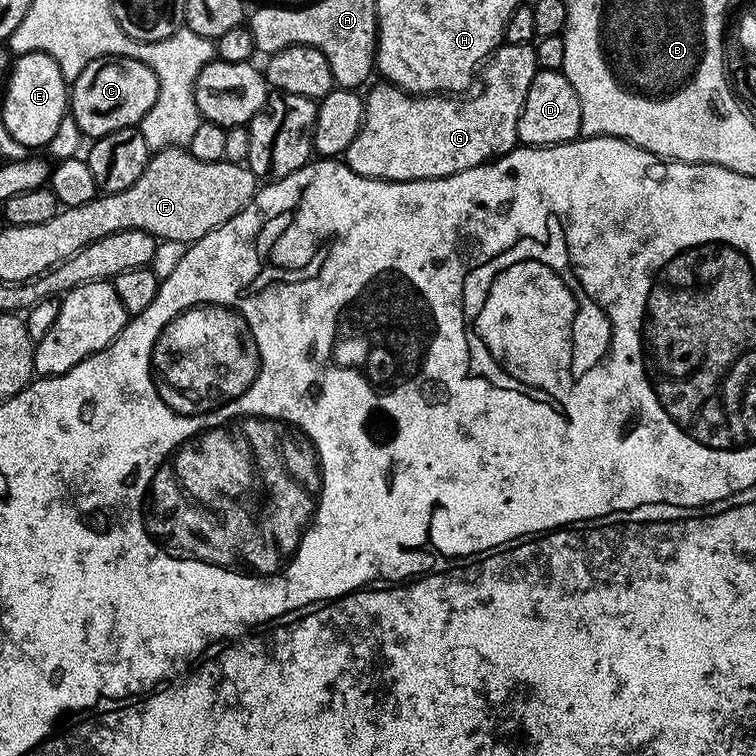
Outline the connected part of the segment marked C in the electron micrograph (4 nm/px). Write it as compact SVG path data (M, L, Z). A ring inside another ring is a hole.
M124 57L105 58L88 64L71 83L68 108L81 133L95 140L114 131L139 125L142 117L157 101L157 94L158 80L145 63Z

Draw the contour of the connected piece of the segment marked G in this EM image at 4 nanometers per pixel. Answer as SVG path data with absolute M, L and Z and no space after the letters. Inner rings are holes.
M501 44L483 65L484 85L477 96L418 96L404 92L387 82L380 82L377 88L369 87L368 94L363 97L364 120L361 122L361 128L342 155L348 168L359 176L368 176L372 180L433 180L470 170L479 164L487 164L497 156L505 156L517 147L518 118L522 114L530 82L534 82L538 71L534 49L532 44Z

